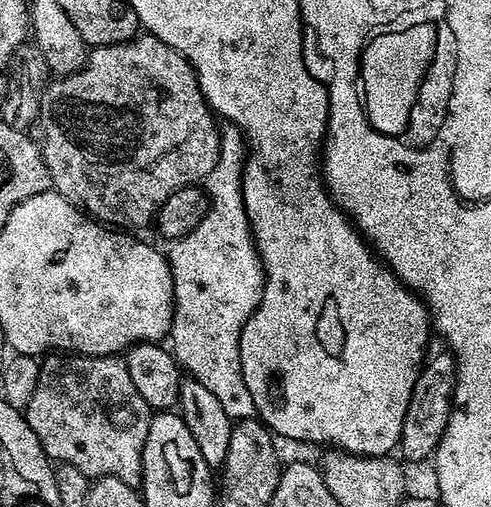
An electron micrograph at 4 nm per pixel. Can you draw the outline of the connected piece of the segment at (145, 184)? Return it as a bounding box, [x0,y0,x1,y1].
[39,33,223,228]

